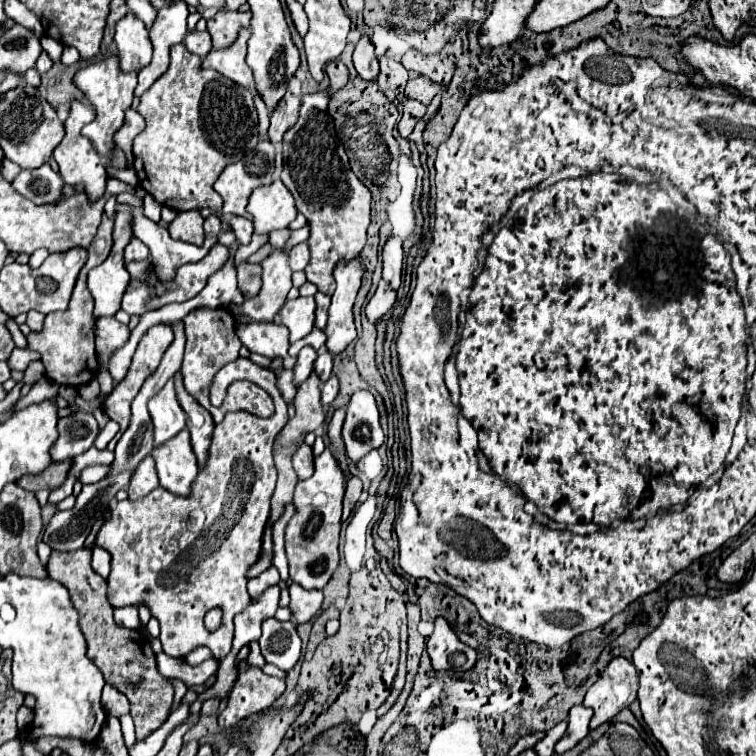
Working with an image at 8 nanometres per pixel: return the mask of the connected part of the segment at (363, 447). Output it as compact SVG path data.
M358 390L348 402L346 420L342 428L346 456L352 462L362 460L370 450L382 446L384 432L378 420L380 416L374 396L368 390Z

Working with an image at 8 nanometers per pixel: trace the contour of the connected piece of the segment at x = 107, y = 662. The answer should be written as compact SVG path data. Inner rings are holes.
M76 550L76 552L52 552L46 564L48 578L66 584L70 592L70 600L80 614L80 628L88 642L88 658L100 668L106 678L106 684L120 690L130 702L130 716L134 718L136 738L144 740L148 734L158 730L170 716L174 688L172 684L158 672L154 652L150 648L148 636L140 630L128 630L114 624L112 606L106 600L106 580L100 578L92 566L92 550Z

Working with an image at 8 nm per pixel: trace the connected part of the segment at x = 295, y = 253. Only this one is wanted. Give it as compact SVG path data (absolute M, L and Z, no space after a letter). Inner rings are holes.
M298 244L290 250L290 268L296 272L296 270L304 270L306 264L310 260L310 252L308 252L308 246L306 244Z

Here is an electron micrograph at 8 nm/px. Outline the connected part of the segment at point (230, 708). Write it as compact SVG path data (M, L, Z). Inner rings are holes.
M240 664L240 676L230 692L226 708L218 714L220 728L234 728L244 718L268 708L286 688L282 678L270 678L260 668Z

